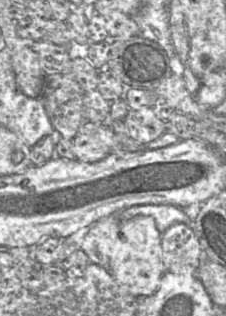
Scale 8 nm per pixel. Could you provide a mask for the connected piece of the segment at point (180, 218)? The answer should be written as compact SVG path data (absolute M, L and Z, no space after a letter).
M133 205L111 214L118 221L124 222L137 216L150 216L154 219L157 229L162 234L175 224L191 225L185 211L173 205Z

